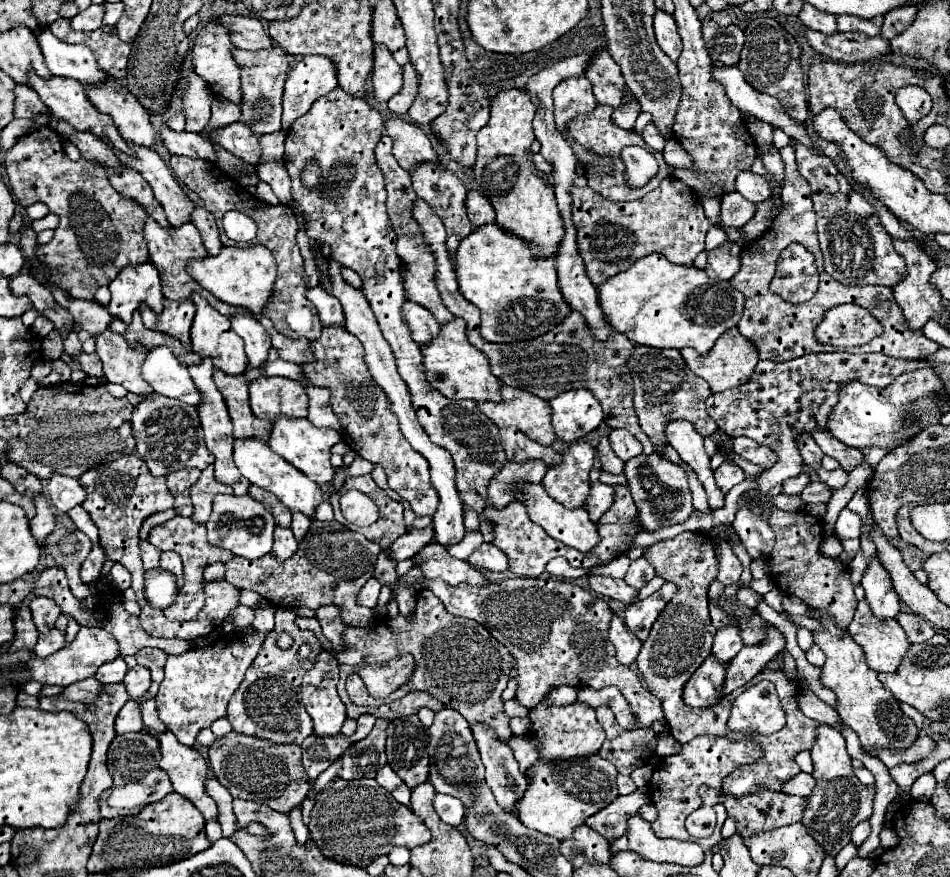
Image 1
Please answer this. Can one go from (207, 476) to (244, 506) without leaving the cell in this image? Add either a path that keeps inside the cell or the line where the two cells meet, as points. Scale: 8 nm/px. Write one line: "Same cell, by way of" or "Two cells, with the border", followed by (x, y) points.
Two cells, with the border (205, 525), (208, 522), (208, 519), (211, 515), (213, 498), (219, 494), (233, 494)

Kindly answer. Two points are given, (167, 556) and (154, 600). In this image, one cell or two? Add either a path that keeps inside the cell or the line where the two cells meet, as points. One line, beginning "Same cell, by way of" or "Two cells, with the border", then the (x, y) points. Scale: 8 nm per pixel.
Two cells, with the border (159, 566), (162, 569), (169, 571), (169, 574), (174, 574), (176, 576), (177, 586), (179, 588)

